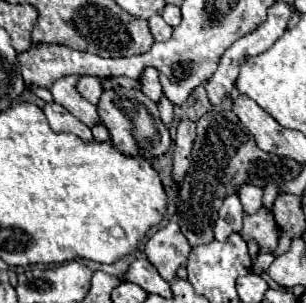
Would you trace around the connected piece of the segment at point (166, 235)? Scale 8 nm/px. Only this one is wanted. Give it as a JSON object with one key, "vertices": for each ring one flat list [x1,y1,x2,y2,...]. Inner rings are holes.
{"vertices":[[171,219,165,227,155,231,145,245,145,257,159,271,165,281,173,281,181,265,187,263,191,245,179,229,177,219]]}

